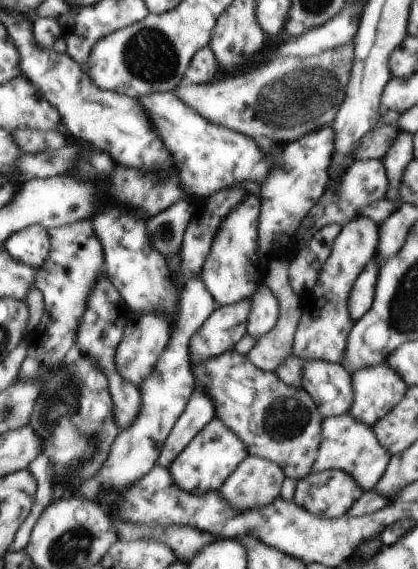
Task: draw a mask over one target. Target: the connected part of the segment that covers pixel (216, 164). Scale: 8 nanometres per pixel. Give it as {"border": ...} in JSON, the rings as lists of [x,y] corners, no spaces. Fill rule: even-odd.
{"border":[[[174,92],[147,94],[138,97],[137,101],[145,110],[152,130],[158,134],[166,150],[172,154],[180,170],[184,190],[190,194],[210,196],[242,180],[256,180],[258,184],[262,184],[270,166],[274,164],[274,156],[264,158],[254,140],[236,134],[228,128],[206,122],[202,116],[194,114],[194,110],[190,110]]]}

